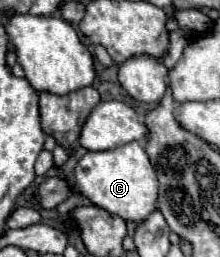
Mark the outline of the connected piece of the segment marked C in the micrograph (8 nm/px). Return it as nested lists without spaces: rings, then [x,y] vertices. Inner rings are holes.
[[[132,141],[122,147],[98,153],[86,153],[74,171],[76,187],[82,195],[86,195],[94,205],[118,215],[126,221],[140,223],[156,209],[158,199],[158,179],[148,161],[148,155],[142,143]]]

